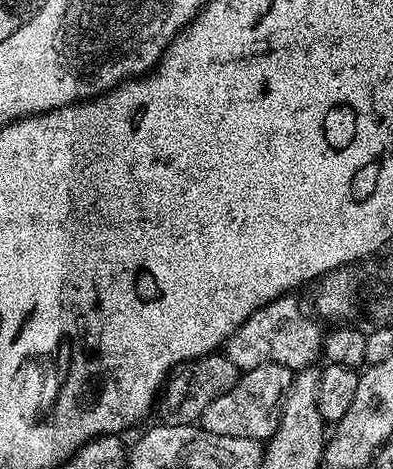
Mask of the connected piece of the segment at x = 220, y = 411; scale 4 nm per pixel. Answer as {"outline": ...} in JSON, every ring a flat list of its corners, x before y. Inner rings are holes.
{"outline":[[268,363,244,372,238,379,235,389,223,393,223,397,215,397,207,409,203,409,199,420,200,426,211,433,230,435,231,437,251,437,268,441,279,429,281,407,285,404,294,372,283,365]]}

